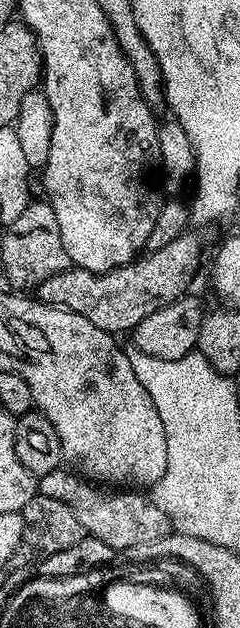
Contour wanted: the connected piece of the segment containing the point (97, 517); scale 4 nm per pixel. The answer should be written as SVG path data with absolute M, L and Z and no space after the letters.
M68 468L50 472L38 479L39 493L50 496L54 500L67 502L71 510L78 516L85 531L91 537L110 544L117 552L126 552L134 548L134 544L146 544L155 538L165 537L169 529L169 519L156 507L156 503L144 498L140 492L113 492L101 488L91 481L85 480L79 473Z

